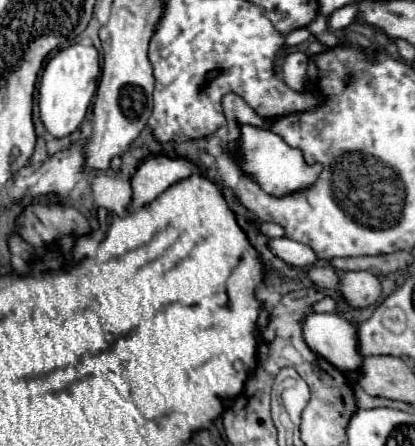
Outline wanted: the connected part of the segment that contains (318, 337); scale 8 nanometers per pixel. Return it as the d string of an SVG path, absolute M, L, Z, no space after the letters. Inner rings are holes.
M315 314L303 318L303 338L307 346L333 362L339 370L357 370L363 358L357 350L355 326L337 314Z

